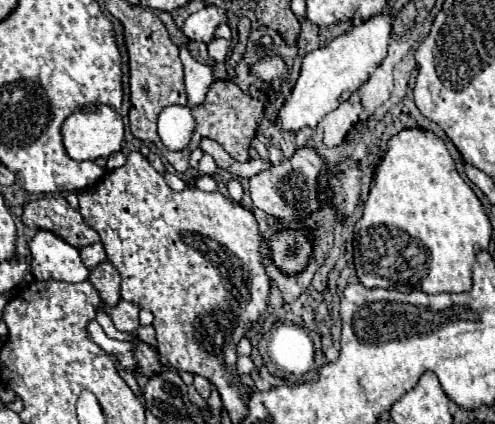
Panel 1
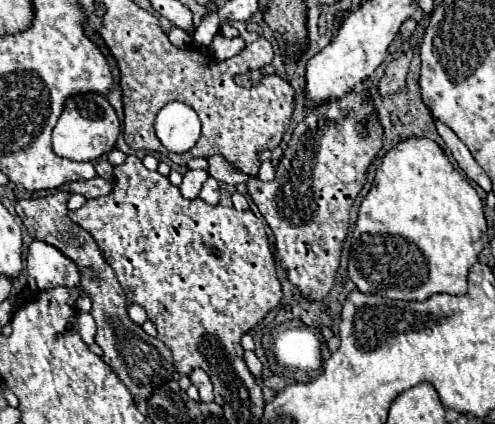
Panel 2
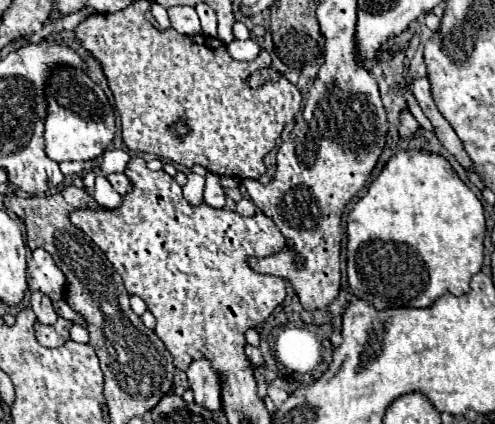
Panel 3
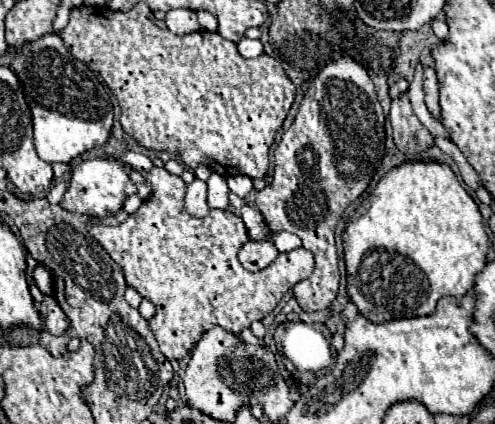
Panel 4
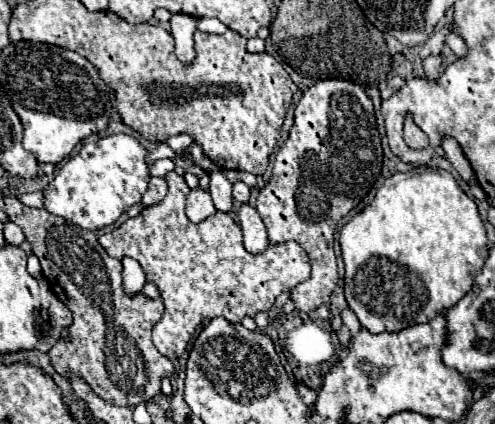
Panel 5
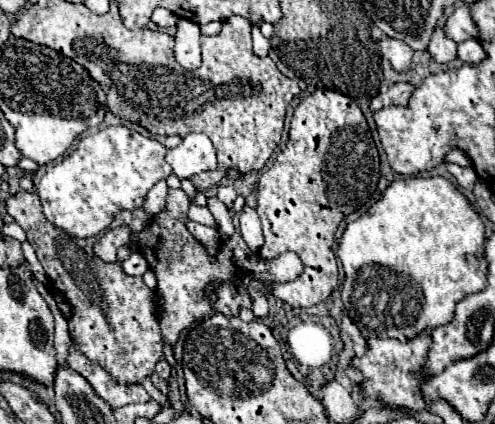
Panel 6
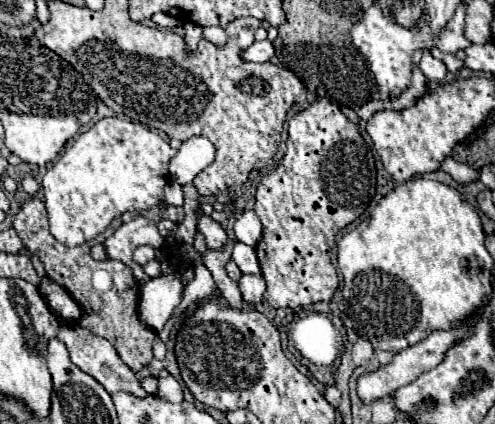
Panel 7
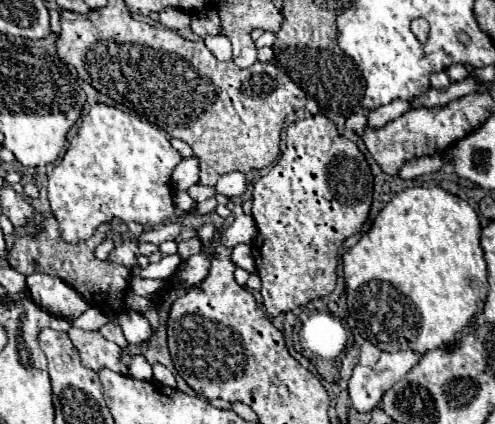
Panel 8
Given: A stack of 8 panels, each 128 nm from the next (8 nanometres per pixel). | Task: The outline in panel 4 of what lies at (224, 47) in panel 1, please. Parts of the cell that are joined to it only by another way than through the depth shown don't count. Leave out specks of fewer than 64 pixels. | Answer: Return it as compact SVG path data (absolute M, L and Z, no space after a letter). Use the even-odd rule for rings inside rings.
M242 38L238 42L238 52L242 58L256 58L260 54L264 54L262 42L260 40L250 40L250 38Z

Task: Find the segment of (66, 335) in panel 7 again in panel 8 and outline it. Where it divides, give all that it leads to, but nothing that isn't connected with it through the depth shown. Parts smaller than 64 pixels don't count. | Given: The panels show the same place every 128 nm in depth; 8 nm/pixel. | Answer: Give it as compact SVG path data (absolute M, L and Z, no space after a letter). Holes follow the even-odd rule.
M72 326L68 330L68 336L72 340L72 344L76 346L80 360L86 368L100 372L104 368L128 376L128 366L122 360L122 350L118 344L106 340L100 332L88 332L82 328Z

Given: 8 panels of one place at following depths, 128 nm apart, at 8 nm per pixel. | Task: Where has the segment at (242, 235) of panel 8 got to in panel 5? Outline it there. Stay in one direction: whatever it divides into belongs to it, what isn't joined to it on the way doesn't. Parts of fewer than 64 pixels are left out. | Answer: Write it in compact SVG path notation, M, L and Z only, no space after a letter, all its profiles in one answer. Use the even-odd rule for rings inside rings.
M244 204L238 212L238 220L240 220L242 232L244 232L246 250L252 254L264 252L270 246L270 240L268 240L268 234L266 234L266 228L262 224L260 214L252 206Z

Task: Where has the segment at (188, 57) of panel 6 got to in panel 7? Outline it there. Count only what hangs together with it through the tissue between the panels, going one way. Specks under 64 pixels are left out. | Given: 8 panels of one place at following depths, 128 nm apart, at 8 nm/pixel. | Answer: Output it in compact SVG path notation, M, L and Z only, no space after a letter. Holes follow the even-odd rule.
M186 22L186 24L184 24L184 30L186 30L186 34L184 34L186 52L188 52L188 54L194 54L196 48L198 48L198 42L200 42L200 38L202 38L202 28L200 28L198 24Z

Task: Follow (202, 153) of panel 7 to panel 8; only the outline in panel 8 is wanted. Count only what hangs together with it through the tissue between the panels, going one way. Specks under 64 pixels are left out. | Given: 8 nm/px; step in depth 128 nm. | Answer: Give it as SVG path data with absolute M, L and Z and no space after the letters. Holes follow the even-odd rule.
M196 156L184 158L172 174L172 182L178 190L188 190L190 186L198 184L198 172L200 172L200 160Z

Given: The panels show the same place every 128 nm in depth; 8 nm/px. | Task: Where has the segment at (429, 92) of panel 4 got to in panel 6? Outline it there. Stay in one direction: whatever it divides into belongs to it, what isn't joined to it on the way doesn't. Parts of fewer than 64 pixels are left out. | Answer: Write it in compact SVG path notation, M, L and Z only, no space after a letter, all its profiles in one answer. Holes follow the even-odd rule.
M436 28L432 34L432 40L428 44L428 54L436 64L448 64L456 58L456 42L448 40L442 32L442 28Z

